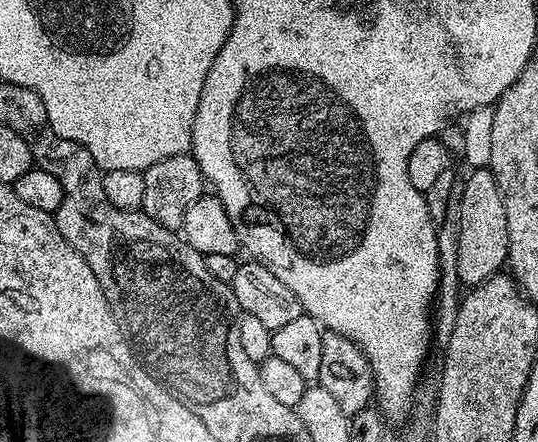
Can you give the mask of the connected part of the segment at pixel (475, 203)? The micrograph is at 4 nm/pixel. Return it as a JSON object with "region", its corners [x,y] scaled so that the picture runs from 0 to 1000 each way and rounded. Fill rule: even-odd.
{"region":[[[909,378],[883,380],[868,407],[857,410],[855,448],[855,548],[849,568],[849,613],[857,640],[866,647],[898,643],[907,629],[928,622],[944,597],[944,493],[937,484],[937,448]]]}

